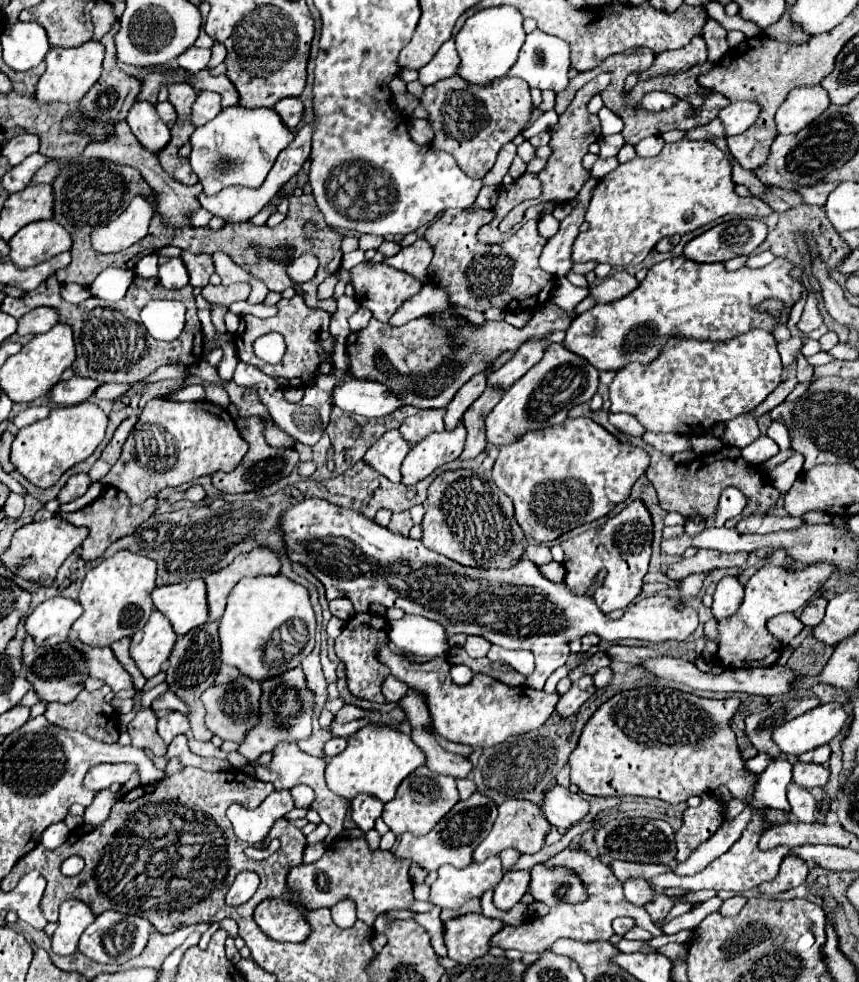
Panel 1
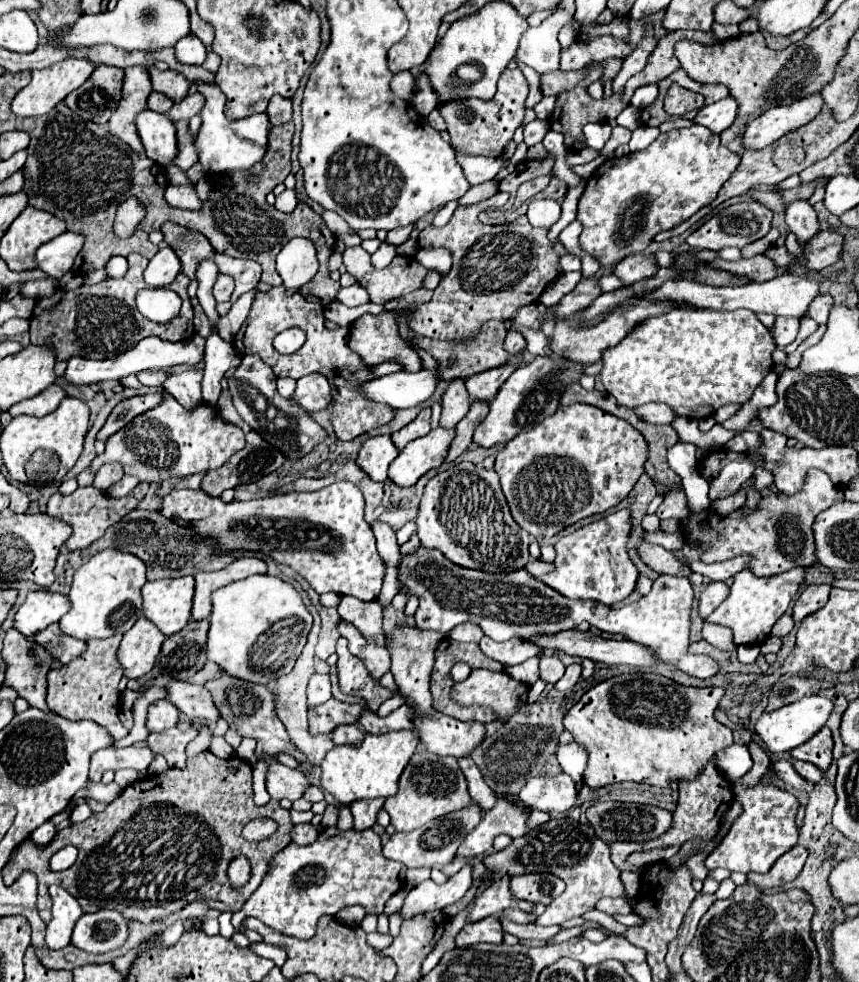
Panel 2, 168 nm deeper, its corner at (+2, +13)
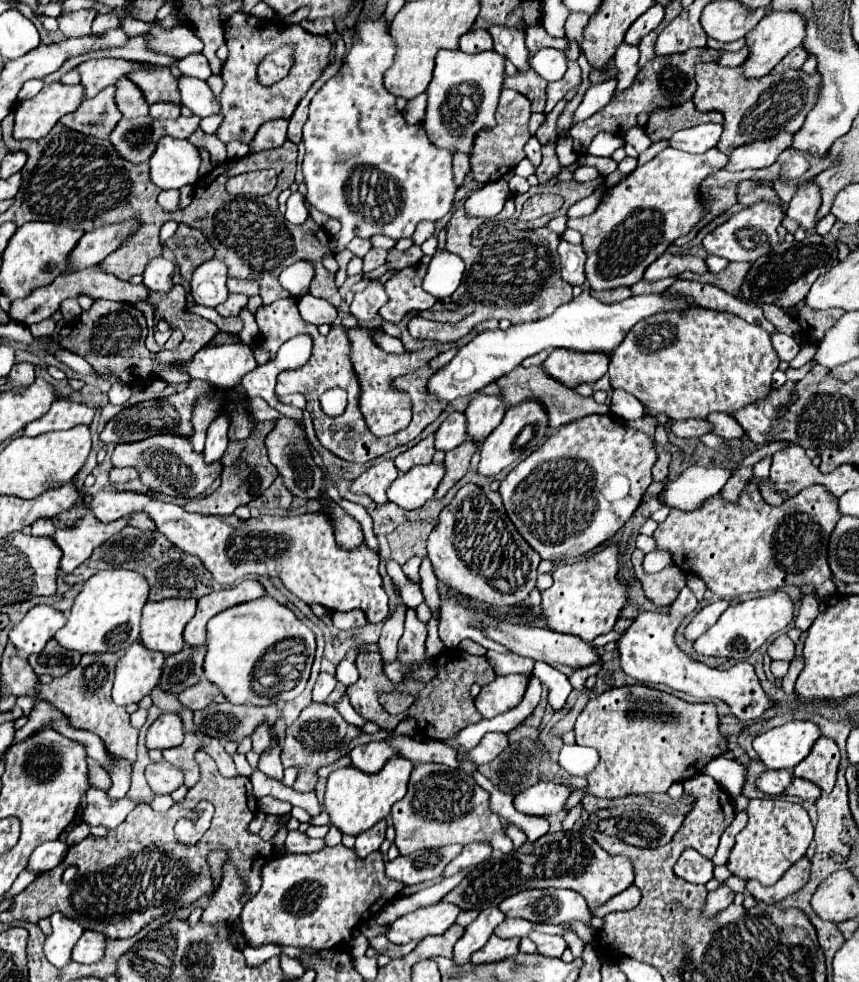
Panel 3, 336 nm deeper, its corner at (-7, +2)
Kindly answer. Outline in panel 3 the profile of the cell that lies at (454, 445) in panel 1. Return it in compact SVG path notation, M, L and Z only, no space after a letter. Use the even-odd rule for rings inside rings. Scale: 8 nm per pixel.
M443 464L415 466L411 472L401 474L387 490L389 502L395 502L403 510L417 510L433 498L441 478L445 476Z

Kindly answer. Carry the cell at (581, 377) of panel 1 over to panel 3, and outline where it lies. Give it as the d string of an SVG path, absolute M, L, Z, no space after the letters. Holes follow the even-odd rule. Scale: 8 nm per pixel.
M527 400L527 402L521 402L517 406L511 406L507 412L505 412L505 418L503 422L485 438L483 446L481 446L481 462L479 462L479 476L497 476L501 470L521 462L523 458L527 458L531 454L531 450L535 448L535 444L547 434L547 412L545 408L537 402L537 400ZM525 426L533 426L533 438L527 442L527 444L519 444L517 438L521 434L521 430Z

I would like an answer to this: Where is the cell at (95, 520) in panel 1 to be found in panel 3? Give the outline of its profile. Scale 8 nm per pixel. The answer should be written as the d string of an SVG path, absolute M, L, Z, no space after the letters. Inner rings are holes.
M89 512L77 526L57 530L53 540L63 552L59 568L65 574L73 572L81 562L85 562L91 556L91 552L97 546L101 546L101 542L109 540L111 536L121 532L125 526L127 526L127 518L115 520L111 524L103 524Z

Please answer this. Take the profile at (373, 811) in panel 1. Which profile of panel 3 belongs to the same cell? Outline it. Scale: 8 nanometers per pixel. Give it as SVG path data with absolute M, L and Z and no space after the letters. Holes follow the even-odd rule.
M383 820L383 822L377 822L377 826L373 826L371 830L359 834L357 844L355 844L357 858L367 858L371 852L379 850L381 842L385 840L385 830L387 830L387 824Z

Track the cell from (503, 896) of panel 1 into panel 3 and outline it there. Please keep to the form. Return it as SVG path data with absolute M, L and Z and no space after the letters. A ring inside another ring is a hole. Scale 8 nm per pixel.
M485 908L465 930L465 936L455 944L453 962L457 966L467 964L471 954L485 946L487 938L493 934L493 928L505 920L505 914L499 908Z

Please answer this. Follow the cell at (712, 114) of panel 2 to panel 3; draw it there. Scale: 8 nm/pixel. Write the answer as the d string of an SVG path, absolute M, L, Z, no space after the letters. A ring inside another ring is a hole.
M701 124L687 130L679 130L669 138L669 146L689 152L689 154L703 154L719 142L723 132L721 124Z

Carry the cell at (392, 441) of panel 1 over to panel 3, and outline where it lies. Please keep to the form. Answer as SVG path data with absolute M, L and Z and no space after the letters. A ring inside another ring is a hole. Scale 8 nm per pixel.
M391 460L379 462L375 466L371 466L369 470L365 470L353 484L351 484L351 492L353 494L365 494L369 496L375 504L385 504L387 502L387 488L391 486L391 482L399 476L397 466Z

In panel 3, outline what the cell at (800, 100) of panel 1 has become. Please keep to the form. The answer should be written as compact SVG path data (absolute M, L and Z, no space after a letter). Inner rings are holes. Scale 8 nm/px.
M783 132L783 134L777 134L775 138L739 146L729 156L725 170L739 172L739 170L747 170L747 168L767 168L779 158L779 154L783 150L787 150L791 146L791 140L793 140L793 134Z

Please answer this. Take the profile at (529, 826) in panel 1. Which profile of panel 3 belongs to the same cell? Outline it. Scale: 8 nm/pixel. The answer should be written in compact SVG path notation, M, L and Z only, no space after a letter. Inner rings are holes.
M473 842L473 844L463 846L461 854L457 854L457 856L447 864L447 868L445 868L445 872L443 872L443 878L449 878L451 874L461 872L461 870L467 868L467 866L481 864L481 862L489 860L489 858L491 858L491 852L493 852L493 848L491 848L487 842L483 842L483 844Z

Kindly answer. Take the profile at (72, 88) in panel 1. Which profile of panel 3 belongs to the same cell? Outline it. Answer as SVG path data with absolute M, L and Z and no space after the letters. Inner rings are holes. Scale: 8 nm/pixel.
M53 82L41 92L15 106L15 140L39 140L59 122L61 116L71 114L83 102L83 88Z

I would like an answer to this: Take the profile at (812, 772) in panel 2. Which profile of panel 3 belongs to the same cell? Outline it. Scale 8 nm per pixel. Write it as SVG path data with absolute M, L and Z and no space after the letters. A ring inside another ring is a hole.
M793 778L793 782L785 790L785 796L799 796L803 800L817 800L821 796L821 790L817 786L813 786L813 782Z

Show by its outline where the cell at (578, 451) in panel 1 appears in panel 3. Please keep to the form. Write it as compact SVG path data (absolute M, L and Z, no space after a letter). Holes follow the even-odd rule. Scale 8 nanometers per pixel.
M613 414L585 416L561 426L541 448L517 464L501 482L499 494L515 528L543 560L557 562L563 558L577 558L613 538L631 518L651 484L651 468L655 462L657 450L645 432L625 424L625 420Z

